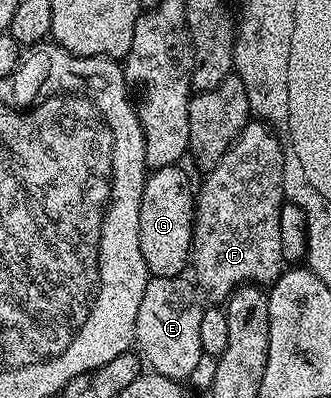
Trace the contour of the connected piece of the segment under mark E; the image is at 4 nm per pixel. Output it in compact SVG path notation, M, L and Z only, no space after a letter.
M189 276L151 277L144 287L144 299L140 299L140 311L136 314L134 345L141 360L153 372L173 381L185 382L204 361L200 347L200 319L204 308L198 302L199 290Z

